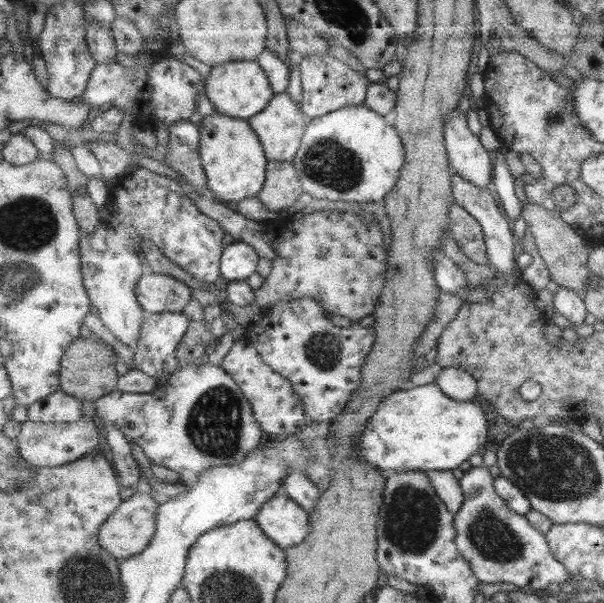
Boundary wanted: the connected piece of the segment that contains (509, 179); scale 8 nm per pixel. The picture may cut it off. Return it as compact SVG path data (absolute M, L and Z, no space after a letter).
M498 151L494 157L495 164L493 168L494 189L499 197L500 203L504 208L504 213L507 218L514 221L523 215L521 211L521 203L519 197L515 195L515 176L509 169L506 162L506 157L502 151Z

